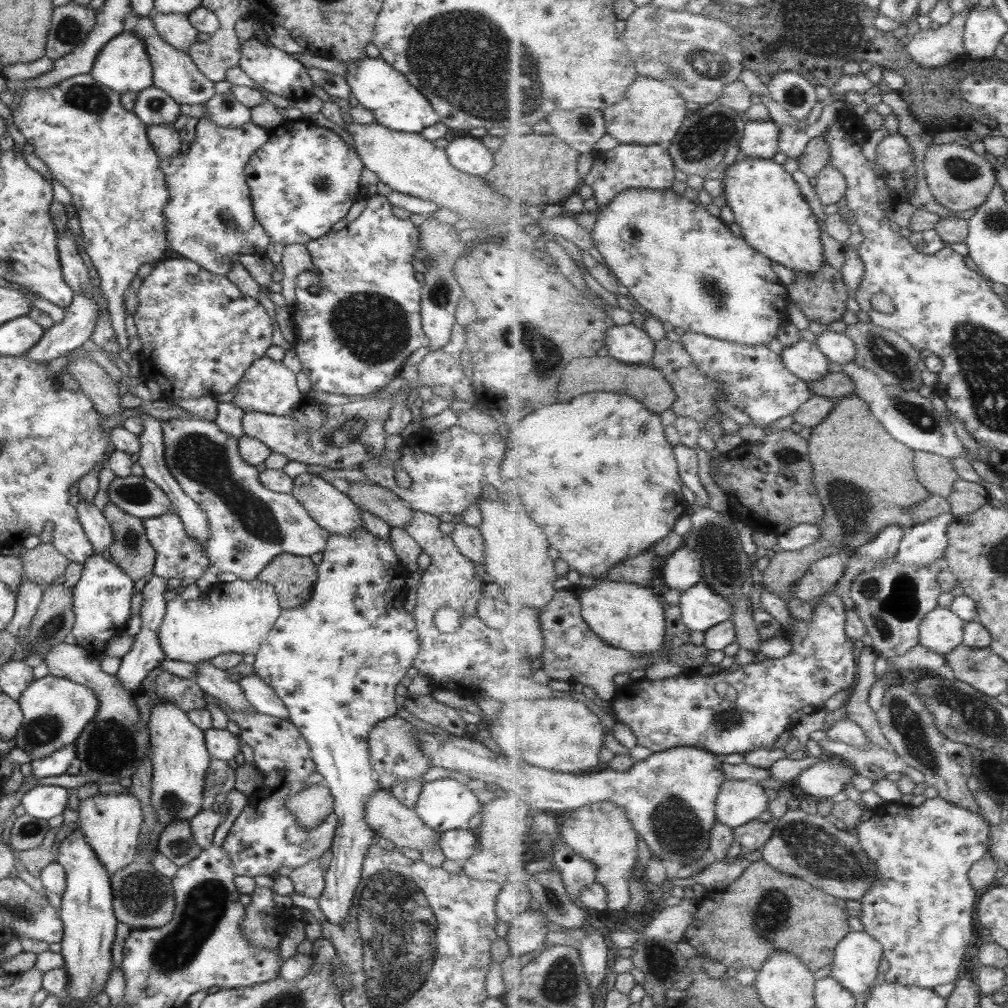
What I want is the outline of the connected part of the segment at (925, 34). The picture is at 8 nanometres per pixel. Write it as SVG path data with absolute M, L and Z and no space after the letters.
M966 6L936 30L920 29L906 42L907 52L925 68L946 67L957 56L965 53L966 22L975 8Z

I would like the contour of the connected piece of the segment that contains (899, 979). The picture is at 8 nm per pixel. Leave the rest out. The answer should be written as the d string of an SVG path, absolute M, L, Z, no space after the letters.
M928 798L924 803L915 807L902 802L884 802L879 808L873 809L873 813L869 819L863 821L858 826L858 835L862 842L863 848L878 866L878 876L876 882L872 884L869 892L862 898L862 914L860 920L864 924L864 930L873 938L880 941L884 948L884 957L891 964L890 969L885 973L885 980L890 983L899 983L907 986L931 987L939 986L939 984L949 984L960 978L959 968L963 964L967 946L971 944L973 938L973 912L975 912L975 904L977 904L977 890L972 885L969 878L969 871L978 860L984 859L989 850L989 828L990 822L981 814L970 811L969 809L957 806L951 801L944 798Z

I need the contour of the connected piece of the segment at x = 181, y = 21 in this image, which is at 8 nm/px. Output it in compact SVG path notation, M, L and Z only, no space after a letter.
M185 13L156 14L150 18L157 34L169 46L187 53L188 48L195 43L198 32L190 25Z

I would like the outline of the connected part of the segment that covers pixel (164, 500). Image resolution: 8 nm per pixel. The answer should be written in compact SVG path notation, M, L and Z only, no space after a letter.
M144 476L115 477L107 485L108 502L131 516L148 519L170 511L167 495Z

